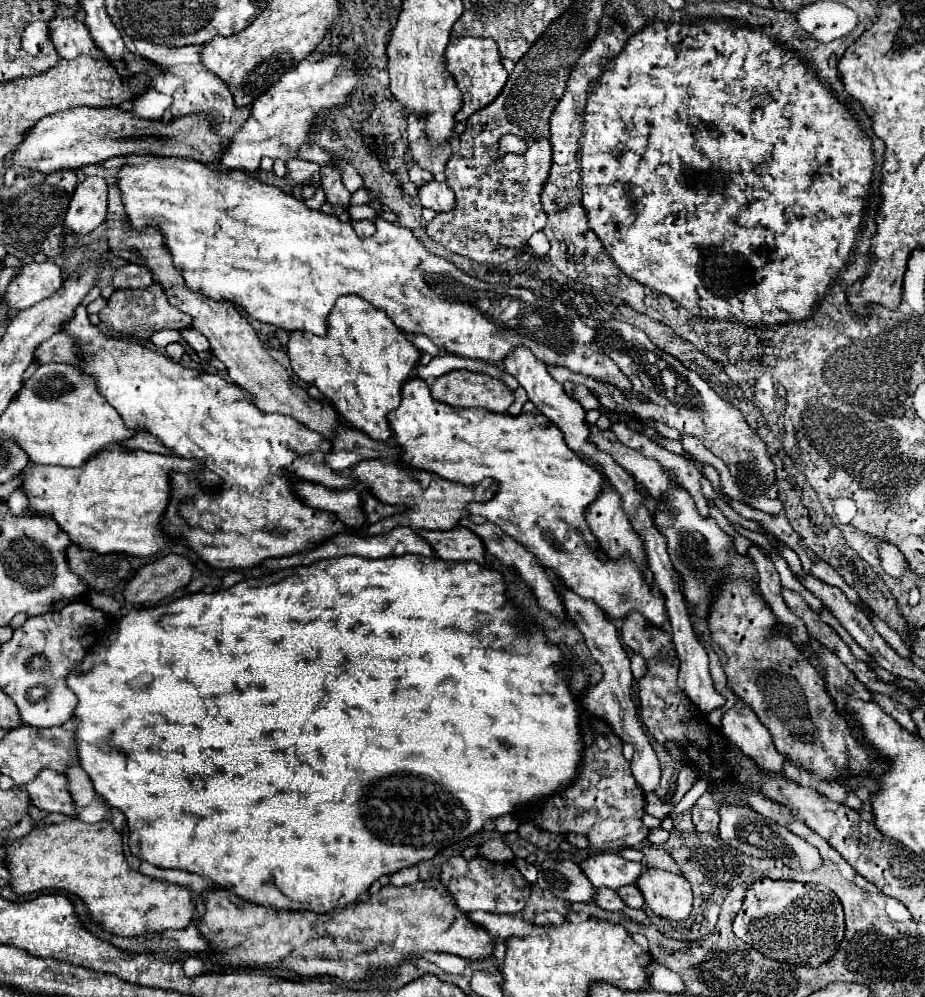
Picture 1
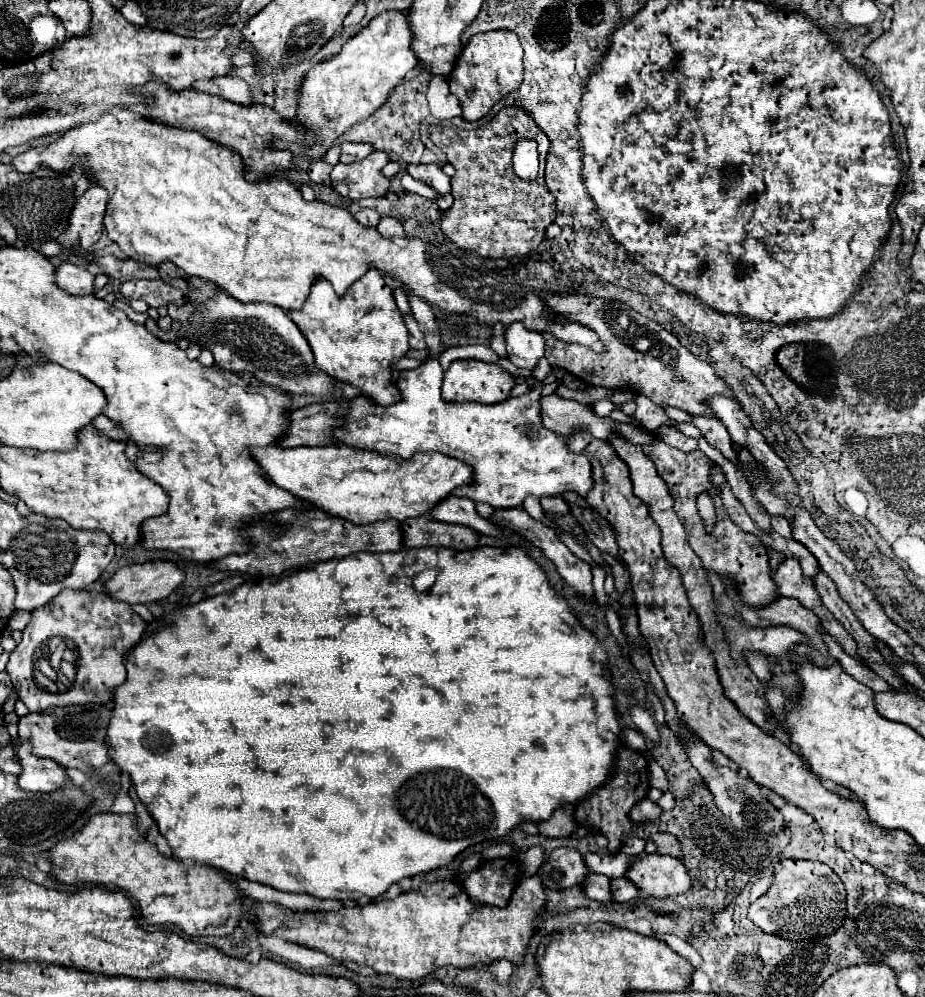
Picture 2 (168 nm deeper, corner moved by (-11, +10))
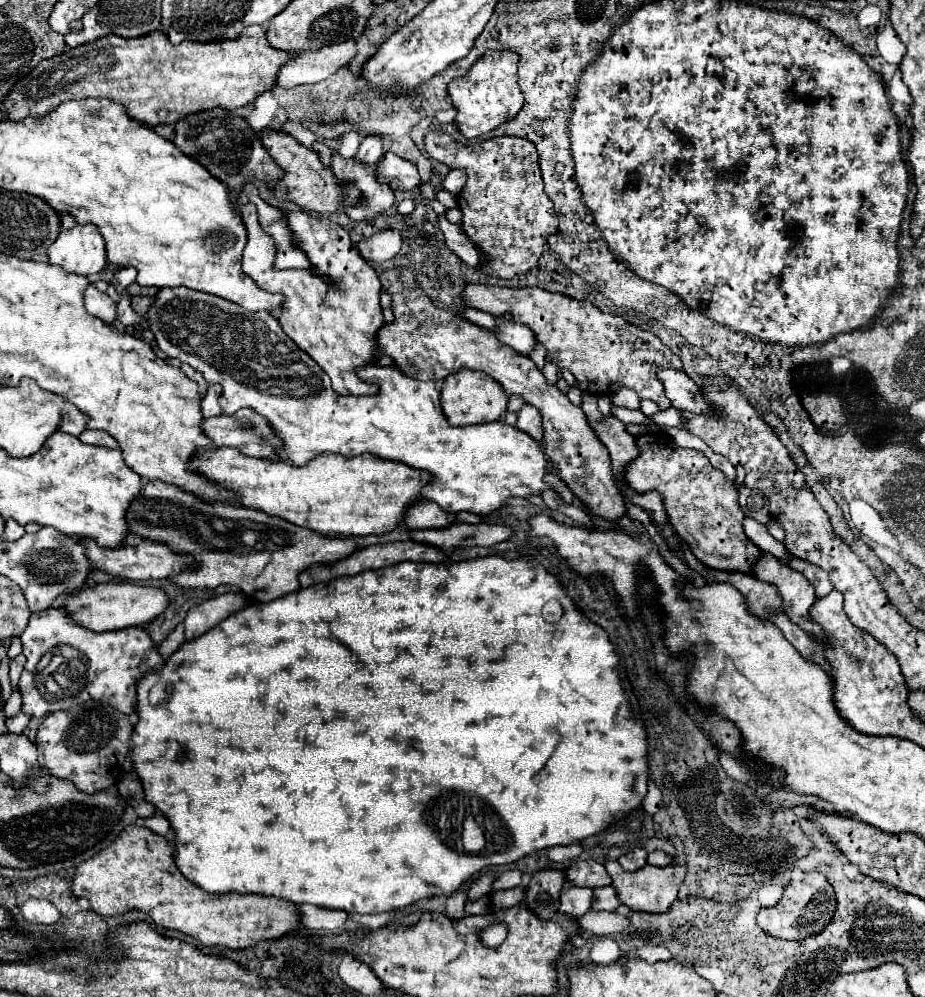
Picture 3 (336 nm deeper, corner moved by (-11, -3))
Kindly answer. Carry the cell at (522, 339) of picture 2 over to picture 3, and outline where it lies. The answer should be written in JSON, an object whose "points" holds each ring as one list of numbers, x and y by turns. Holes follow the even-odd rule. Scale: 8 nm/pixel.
{"points":[[505,317,499,319,499,323,497,323,493,333,497,335,499,341,503,341,505,345,509,345,511,349,515,349,517,353,523,353,523,355,529,355,529,351,535,345,533,331,527,325,515,323,515,321,505,319]]}

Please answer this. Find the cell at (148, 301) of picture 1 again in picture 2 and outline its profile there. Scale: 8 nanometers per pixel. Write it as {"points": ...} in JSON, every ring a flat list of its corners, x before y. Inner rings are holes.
{"points":[[129,280,119,286,119,294,123,300,145,300,151,308,161,308,161,306,183,306,183,292,179,288,171,288,163,280]]}

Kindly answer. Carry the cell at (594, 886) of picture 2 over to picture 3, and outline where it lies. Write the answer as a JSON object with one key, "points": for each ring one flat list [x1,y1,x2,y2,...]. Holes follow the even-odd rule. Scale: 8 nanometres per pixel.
{"points":[[563,887,559,913,565,913,571,917,583,917,591,909,591,903,593,903,593,891,591,889]]}

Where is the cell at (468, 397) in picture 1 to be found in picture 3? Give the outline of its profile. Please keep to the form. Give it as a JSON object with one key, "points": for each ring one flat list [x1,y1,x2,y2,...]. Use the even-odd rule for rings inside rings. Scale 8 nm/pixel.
{"points":[[461,369,459,373,449,375,443,381,441,387,441,409,451,425,477,425,477,423,487,423,487,421,497,421,505,415,507,409,507,393,495,385,493,377,481,373,481,371,471,371,471,369]]}

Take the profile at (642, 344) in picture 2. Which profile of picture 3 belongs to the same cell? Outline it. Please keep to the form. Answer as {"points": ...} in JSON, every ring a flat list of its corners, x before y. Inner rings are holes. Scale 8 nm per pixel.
{"points":[[469,283,461,291,461,297,469,307,487,311,495,317,511,311,513,321,529,325,535,337,547,347,547,357,559,369,571,371,581,391,593,395,611,395,621,387,631,387,641,399,655,401,659,409,669,407,669,399,665,399,661,381,657,381,657,367,681,369,681,359,673,355,659,337,627,323,623,317,603,313,589,301,577,301,567,295,549,293,539,287,511,289]]}

